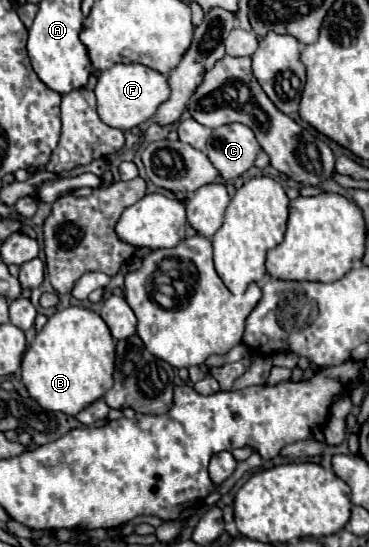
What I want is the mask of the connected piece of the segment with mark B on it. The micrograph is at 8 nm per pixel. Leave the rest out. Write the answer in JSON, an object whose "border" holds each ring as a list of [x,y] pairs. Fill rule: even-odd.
{"border":[[[68,307],[56,311],[26,349],[22,381],[42,409],[76,415],[112,387],[114,359],[114,339],[102,317],[90,309]]]}

